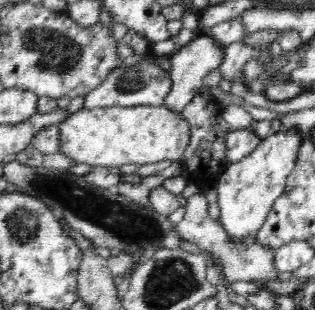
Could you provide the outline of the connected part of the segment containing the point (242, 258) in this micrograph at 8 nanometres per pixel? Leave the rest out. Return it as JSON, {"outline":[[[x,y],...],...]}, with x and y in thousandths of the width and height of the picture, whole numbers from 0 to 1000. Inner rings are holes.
{"outline":[[[619,623],[594,639],[590,681],[581,706],[562,719],[565,758],[571,768],[622,787],[635,803],[673,813],[698,839],[705,877],[727,910],[797,910],[822,903],[844,910],[851,903],[883,903],[883,871],[870,861],[870,806],[851,794],[835,794],[816,771],[813,758],[778,774],[733,774],[702,732],[689,703],[670,703],[660,681],[660,652],[651,629]]]}

